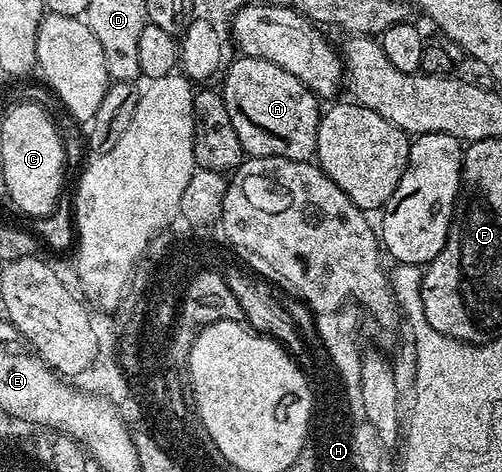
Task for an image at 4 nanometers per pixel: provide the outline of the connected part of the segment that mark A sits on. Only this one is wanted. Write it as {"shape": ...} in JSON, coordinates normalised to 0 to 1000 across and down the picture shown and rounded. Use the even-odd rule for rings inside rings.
{"shape":[[[476,119],[452,142],[442,165],[440,197],[448,229],[456,229],[456,254],[464,254],[464,271],[472,280],[472,297],[480,297],[486,328],[504,335],[574,335],[594,343],[627,335],[639,216],[618,186],[592,169],[592,161],[568,153],[568,144],[552,136],[536,136],[536,127]]]}

